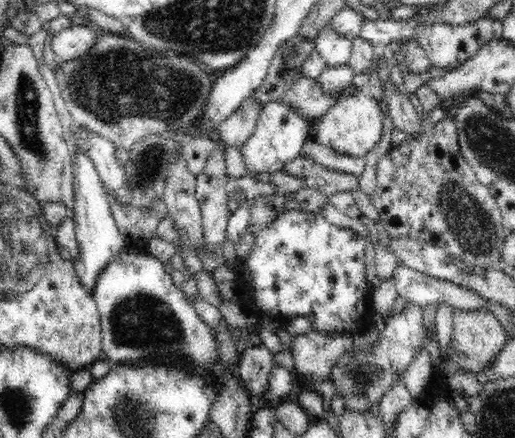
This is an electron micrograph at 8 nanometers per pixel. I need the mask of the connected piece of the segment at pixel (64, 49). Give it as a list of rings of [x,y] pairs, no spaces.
[[[94,25],[66,26],[52,38],[52,49],[57,61],[64,63],[80,59],[97,42],[99,31]]]

